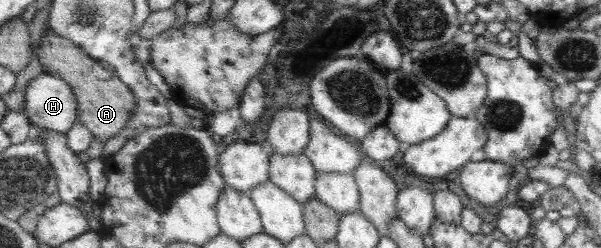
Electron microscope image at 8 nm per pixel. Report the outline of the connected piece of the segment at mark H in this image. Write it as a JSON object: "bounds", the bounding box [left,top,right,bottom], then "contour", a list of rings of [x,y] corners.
{"bounds":[24,73,79,133],"contour":[[[44,73],[30,82],[25,94],[24,114],[33,125],[67,133],[79,121],[77,95],[65,79]]]}

